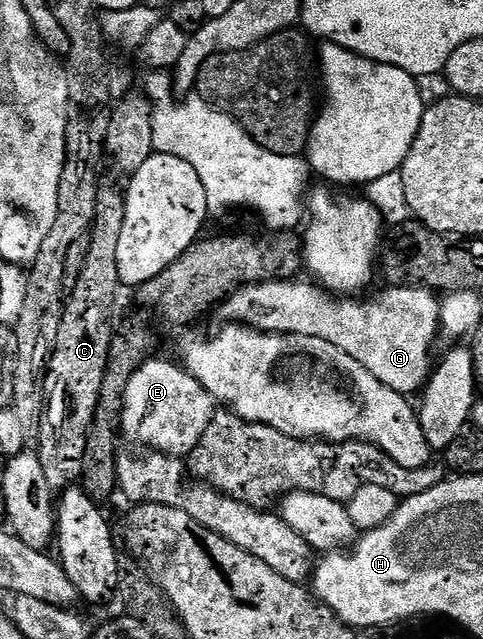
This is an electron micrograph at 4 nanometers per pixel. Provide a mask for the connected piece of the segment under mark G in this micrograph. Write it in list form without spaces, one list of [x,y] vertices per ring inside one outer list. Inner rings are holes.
[[[278,279],[245,285],[225,298],[220,306],[229,323],[244,323],[262,333],[311,335],[335,343],[351,359],[363,363],[379,383],[391,391],[413,395],[430,378],[429,352],[441,329],[441,301],[436,292],[416,287],[385,287],[370,301],[334,295],[308,280]]]

